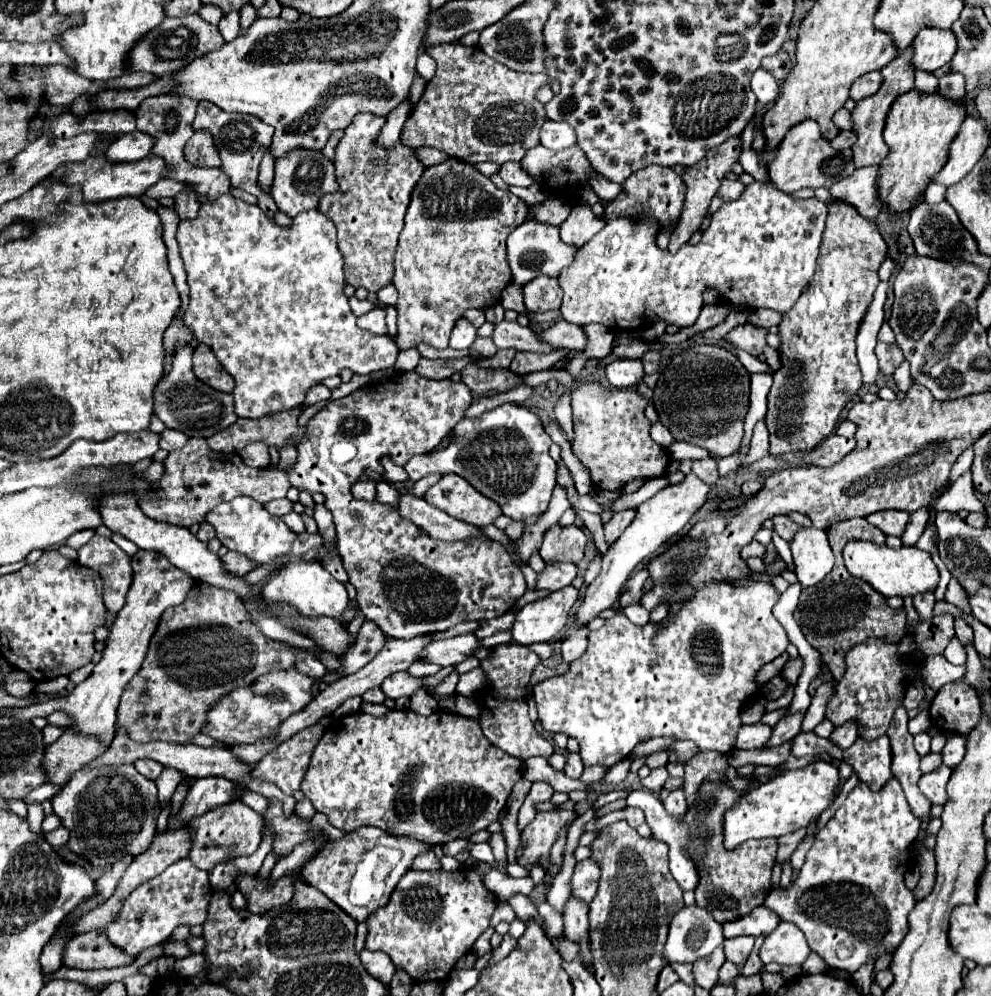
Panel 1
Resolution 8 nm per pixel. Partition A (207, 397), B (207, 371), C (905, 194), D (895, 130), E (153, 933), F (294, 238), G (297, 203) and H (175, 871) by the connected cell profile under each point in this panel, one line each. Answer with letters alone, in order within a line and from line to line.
A
B
C D
E H
F
G

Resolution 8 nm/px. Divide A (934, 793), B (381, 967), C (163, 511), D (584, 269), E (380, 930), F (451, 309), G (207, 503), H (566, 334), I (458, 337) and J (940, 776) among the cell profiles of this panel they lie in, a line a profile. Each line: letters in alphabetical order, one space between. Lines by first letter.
A J
B
C G
D
E
F
H
I

